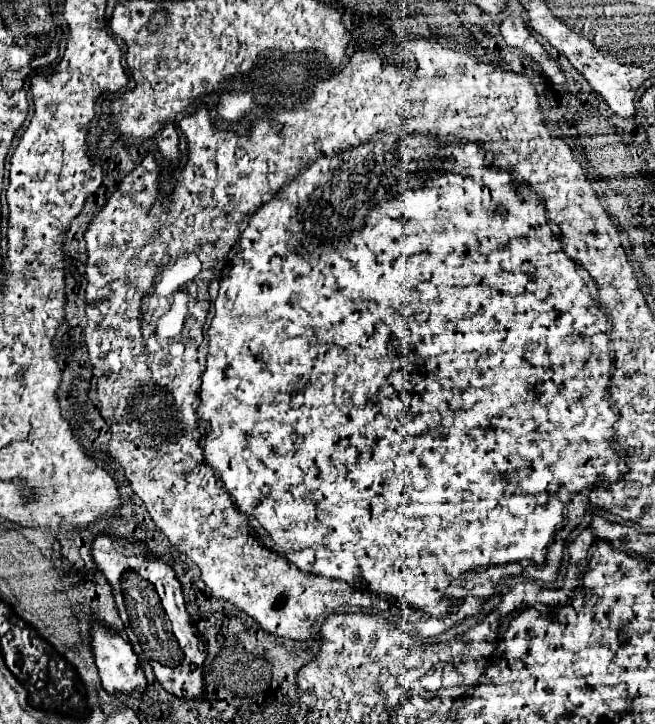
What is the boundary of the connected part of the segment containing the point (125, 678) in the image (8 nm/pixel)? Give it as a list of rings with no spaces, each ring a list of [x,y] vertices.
[[[102,624],[92,626],[92,648],[102,686],[108,694],[138,692],[146,694],[146,676],[130,642],[118,632],[106,630]]]

